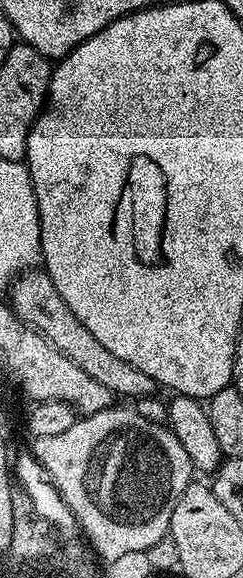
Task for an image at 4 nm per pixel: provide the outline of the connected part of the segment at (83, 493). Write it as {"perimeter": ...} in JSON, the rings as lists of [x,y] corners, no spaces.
{"perimeter":[[[111,405],[104,411],[77,418],[66,433],[35,437],[30,452],[49,473],[52,484],[76,518],[83,538],[101,560],[111,561],[135,550],[148,551],[169,534],[172,505],[177,492],[193,482],[194,468],[182,441],[163,423],[146,421],[134,409]]]}

